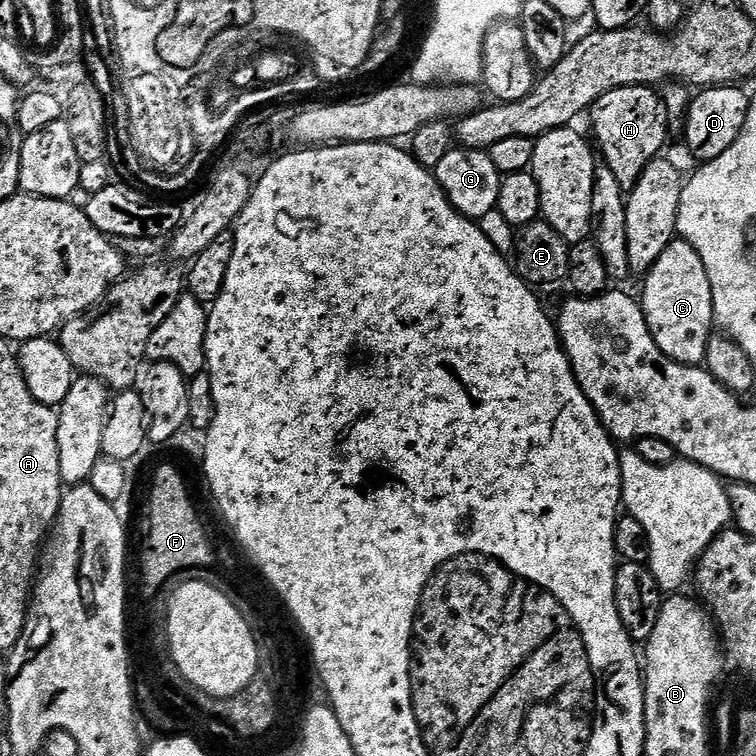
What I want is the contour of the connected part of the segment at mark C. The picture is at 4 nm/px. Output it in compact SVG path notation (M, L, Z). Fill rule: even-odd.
M679 238L673 240L643 280L644 293L638 299L658 350L676 364L703 365L708 339L714 334L714 317L710 278L706 278L694 246Z

